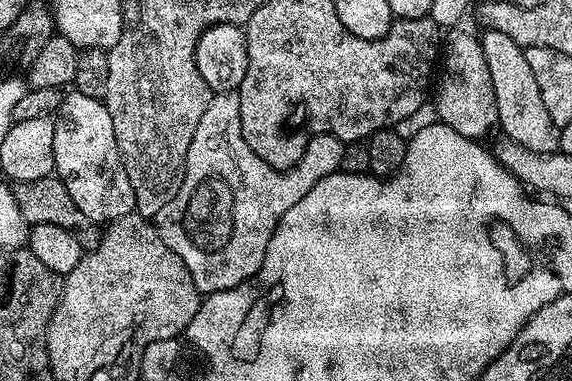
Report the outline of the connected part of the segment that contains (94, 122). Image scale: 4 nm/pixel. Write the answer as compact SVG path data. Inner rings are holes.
M71 89L64 94L63 103L53 118L55 175L65 185L65 189L69 189L69 197L73 197L77 209L100 225L132 214L135 211L133 185L129 185L129 177L117 149L113 117L109 117L106 102L85 97L85 93Z

